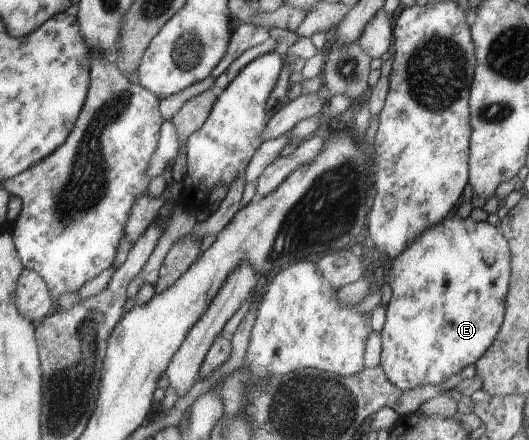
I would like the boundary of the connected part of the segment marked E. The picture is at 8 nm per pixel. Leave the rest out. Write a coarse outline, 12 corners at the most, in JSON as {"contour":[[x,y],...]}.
{"contour":[[445,217],[393,260],[380,367],[441,385],[497,338],[499,226]]}

